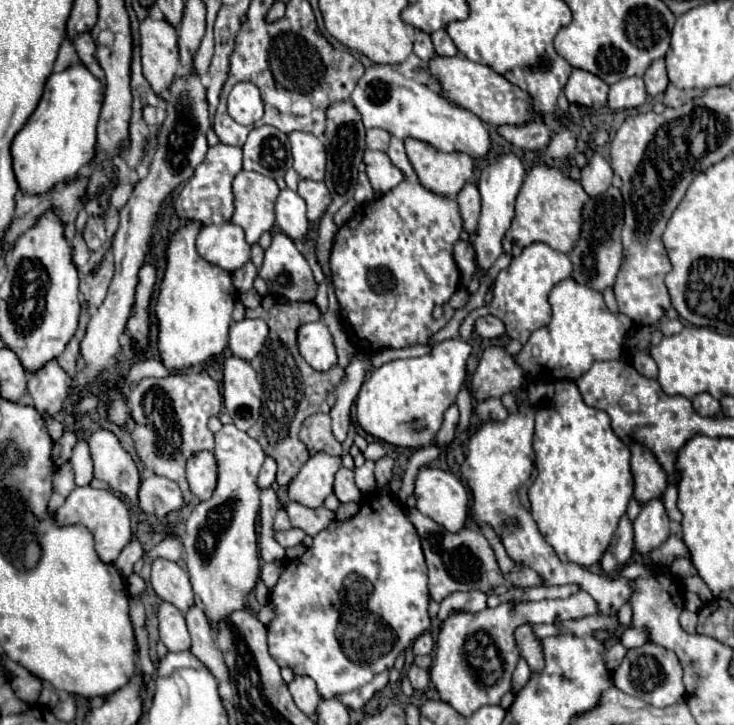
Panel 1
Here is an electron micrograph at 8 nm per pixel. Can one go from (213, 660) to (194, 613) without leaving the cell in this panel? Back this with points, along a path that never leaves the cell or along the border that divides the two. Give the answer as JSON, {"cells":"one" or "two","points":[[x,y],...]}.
{"cells":"one","points":[[202,625]]}

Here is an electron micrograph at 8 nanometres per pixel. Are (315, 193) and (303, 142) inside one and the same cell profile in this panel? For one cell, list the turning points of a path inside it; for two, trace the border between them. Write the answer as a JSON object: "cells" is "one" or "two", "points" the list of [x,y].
{"cells":"two","points":[[299,180],[311,179],[312,181],[324,182]]}

